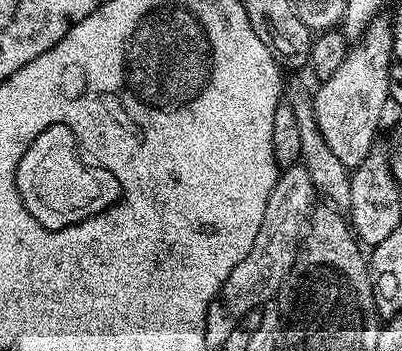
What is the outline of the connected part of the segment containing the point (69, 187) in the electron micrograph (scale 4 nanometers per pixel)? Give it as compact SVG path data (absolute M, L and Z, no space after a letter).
M64 127L40 133L35 143L27 147L23 159L19 159L17 190L27 211L44 229L66 229L68 225L76 225L117 204L121 188L115 175L104 165L85 165L84 160L76 135Z

